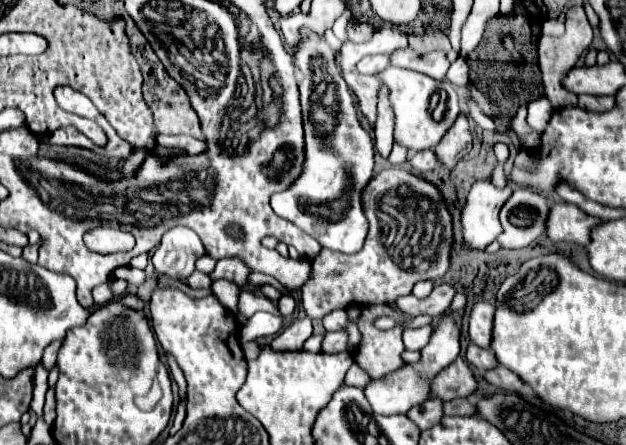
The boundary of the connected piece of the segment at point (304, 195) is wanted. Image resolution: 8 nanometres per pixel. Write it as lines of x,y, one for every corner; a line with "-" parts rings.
309,36
297,50
295,60
299,74
299,92
301,92
301,109
303,127
305,130
305,160
302,163
302,173
285,192
271,196
271,206
275,214
293,222
303,232
313,236
321,246
355,254
363,248
369,222
363,212
361,194
369,180
373,178
373,138
361,128
357,118
357,108
353,102
353,94
345,84
343,76
339,74
333,58
333,50
327,46
325,40
317,36

